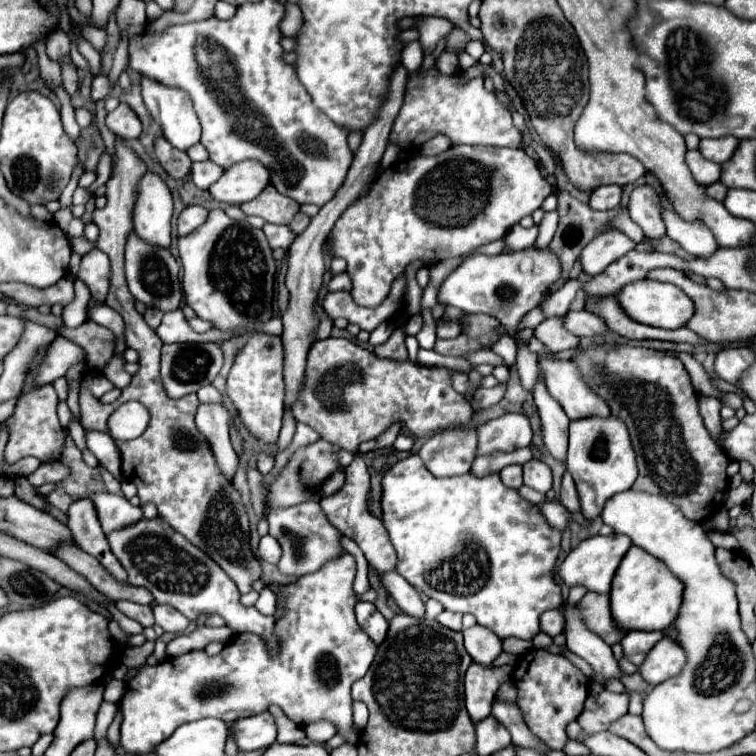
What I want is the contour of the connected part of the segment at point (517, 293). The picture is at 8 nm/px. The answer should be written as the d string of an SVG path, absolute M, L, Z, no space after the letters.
M525 248L513 254L499 254L499 256L483 256L483 254L475 254L465 258L439 286L437 290L437 300L445 306L455 306L459 310L463 310L465 314L489 314L495 316L501 326L507 330L507 336L511 336L517 344L517 372L521 378L521 386L523 390L527 390L529 394L533 394L535 384L539 380L539 354L531 352L527 348L527 342L519 340L517 324L521 322L521 318L537 306L537 302L543 298L543 292L547 292L551 288L551 284L557 282L559 276L559 264L557 260L553 260L553 256L549 256L549 252L545 250L537 250L537 248Z

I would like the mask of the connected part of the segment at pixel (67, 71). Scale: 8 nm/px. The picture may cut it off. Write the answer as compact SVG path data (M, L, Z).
M65 58L63 64L61 64L61 70L63 70L63 86L67 90L69 96L73 96L79 88L79 76L77 76L77 68L73 68L71 60Z

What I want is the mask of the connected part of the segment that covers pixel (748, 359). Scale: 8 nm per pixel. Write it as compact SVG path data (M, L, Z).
M727 346L717 352L713 368L717 376L737 386L739 376L743 374L743 370L747 370L753 364L753 360L755 354L747 346Z

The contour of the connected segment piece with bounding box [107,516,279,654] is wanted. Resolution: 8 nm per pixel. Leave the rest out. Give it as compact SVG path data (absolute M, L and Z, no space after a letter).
M161 516L151 520L141 518L131 526L113 530L107 534L107 540L111 552L127 570L129 584L147 588L157 604L173 606L189 620L195 620L201 612L219 614L225 618L229 628L235 628L237 634L251 632L265 636L269 652L277 654L279 651L279 642L274 634L274 616L265 616L254 606L243 606L233 580L229 580L229 576L209 556L205 556L205 552L197 550L181 534L177 534Z

